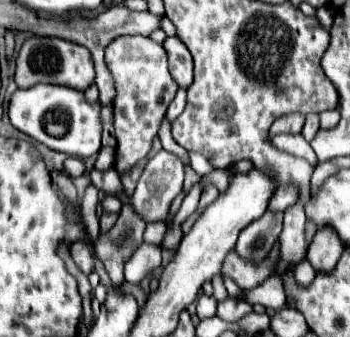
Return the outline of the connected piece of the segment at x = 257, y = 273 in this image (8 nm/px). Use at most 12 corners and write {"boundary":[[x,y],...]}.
{"boundary":[[278,247],[260,265],[242,261],[230,251],[222,275],[240,289],[262,285],[272,273]]}

